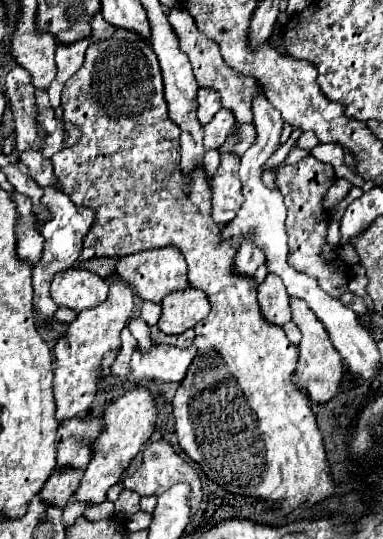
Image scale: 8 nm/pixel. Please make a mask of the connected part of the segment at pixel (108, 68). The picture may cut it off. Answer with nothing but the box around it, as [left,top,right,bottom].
[51,28,335,514]

